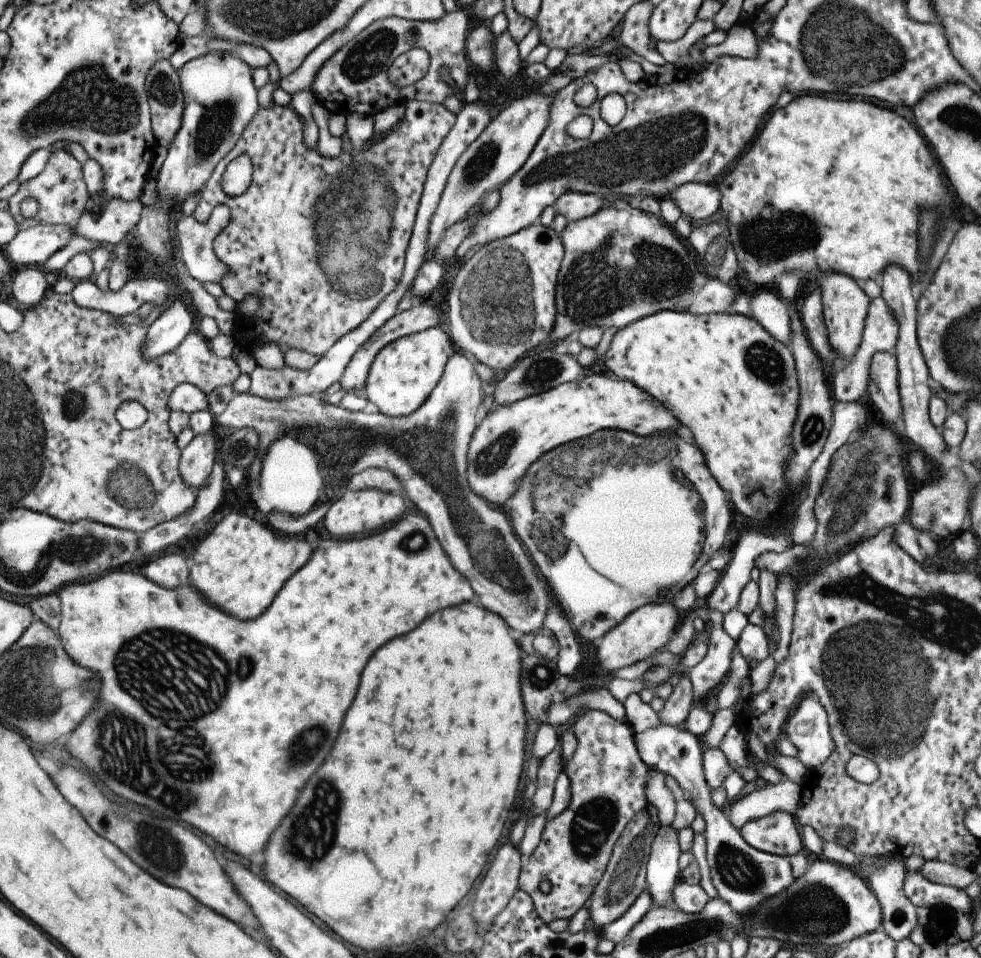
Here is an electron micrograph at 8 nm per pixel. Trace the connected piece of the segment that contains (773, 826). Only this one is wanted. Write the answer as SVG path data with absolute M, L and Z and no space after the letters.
M773 812L741 826L741 838L755 850L775 856L795 856L803 850L801 828L789 812Z

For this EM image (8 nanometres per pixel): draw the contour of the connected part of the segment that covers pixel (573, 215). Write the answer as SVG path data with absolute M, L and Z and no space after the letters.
M567 192L553 204L553 208L557 214L563 214L569 222L577 222L593 216L597 210L603 208L603 204L601 204L601 198L595 194Z

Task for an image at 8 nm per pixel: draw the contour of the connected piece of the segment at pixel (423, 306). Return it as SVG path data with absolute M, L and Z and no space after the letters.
M421 300L421 302L415 302L413 308L409 312L403 312L403 314L397 314L393 316L383 328L379 328L371 340L359 348L359 352L353 356L351 364L347 366L347 372L343 376L343 390L361 390L361 392L355 392L355 394L365 394L365 388L367 388L367 382L369 382L369 374L371 374L371 368L373 368L373 362L377 360L377 356L393 342L401 340L401 338L407 338L407 336L413 336L413 334L419 334L419 332L427 332L429 328L439 328L439 312L437 312L437 304L431 304L427 300Z

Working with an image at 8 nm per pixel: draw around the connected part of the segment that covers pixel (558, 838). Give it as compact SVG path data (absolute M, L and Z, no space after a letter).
M587 710L573 720L569 732L573 732L573 736L577 738L577 748L565 764L565 774L571 784L569 806L545 824L543 840L539 848L523 860L521 872L521 890L527 890L533 896L537 912L547 924L557 918L571 920L589 902L589 898L593 896L593 888L597 888L601 876L605 874L613 846L623 828L629 824L629 820L637 816L637 812L645 810L649 804L645 800L645 782L649 778L649 768L637 754L633 730L627 726L627 722L611 720L609 714L599 710Z

